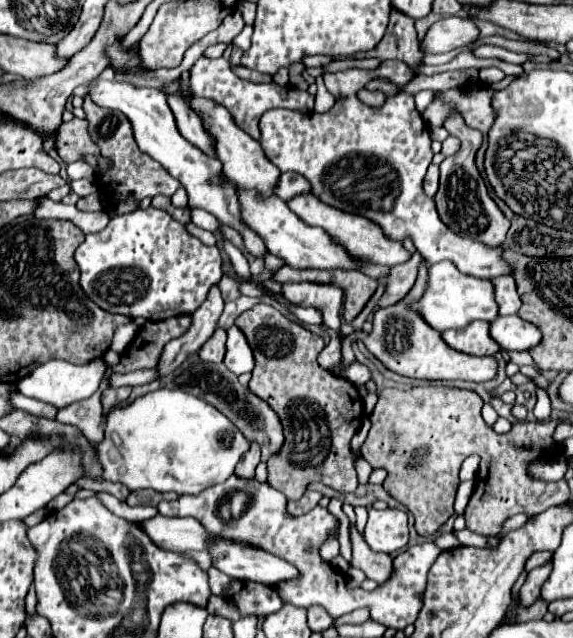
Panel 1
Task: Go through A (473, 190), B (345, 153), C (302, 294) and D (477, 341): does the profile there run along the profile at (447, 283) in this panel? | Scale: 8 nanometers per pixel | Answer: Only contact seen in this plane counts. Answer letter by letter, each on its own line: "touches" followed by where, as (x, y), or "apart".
A: apart
B: touches (460, 270)
C: apart
D: touches (466, 325)

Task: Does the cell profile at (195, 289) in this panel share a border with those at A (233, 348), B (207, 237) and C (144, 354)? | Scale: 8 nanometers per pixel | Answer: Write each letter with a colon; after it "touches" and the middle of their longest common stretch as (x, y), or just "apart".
A: apart
B: touches (198, 237)
C: touches (169, 318)

